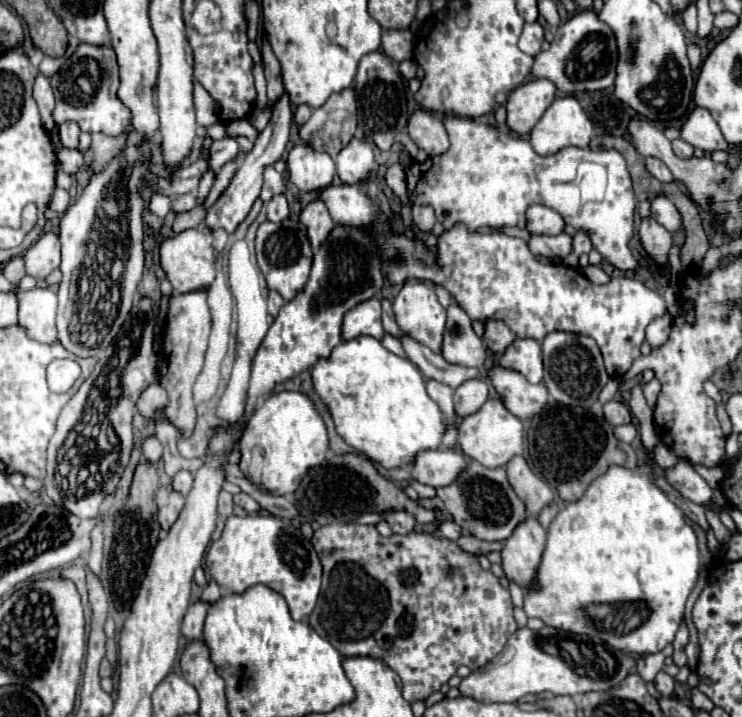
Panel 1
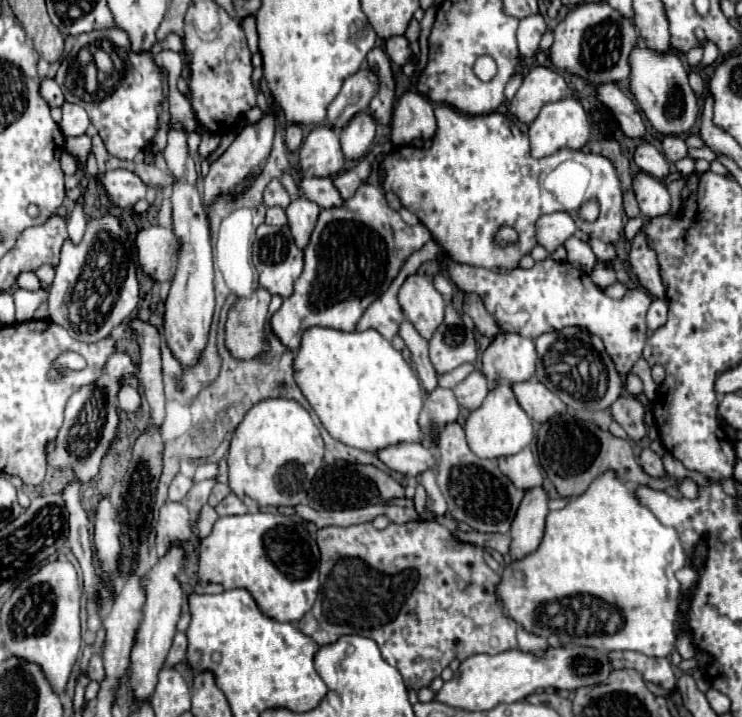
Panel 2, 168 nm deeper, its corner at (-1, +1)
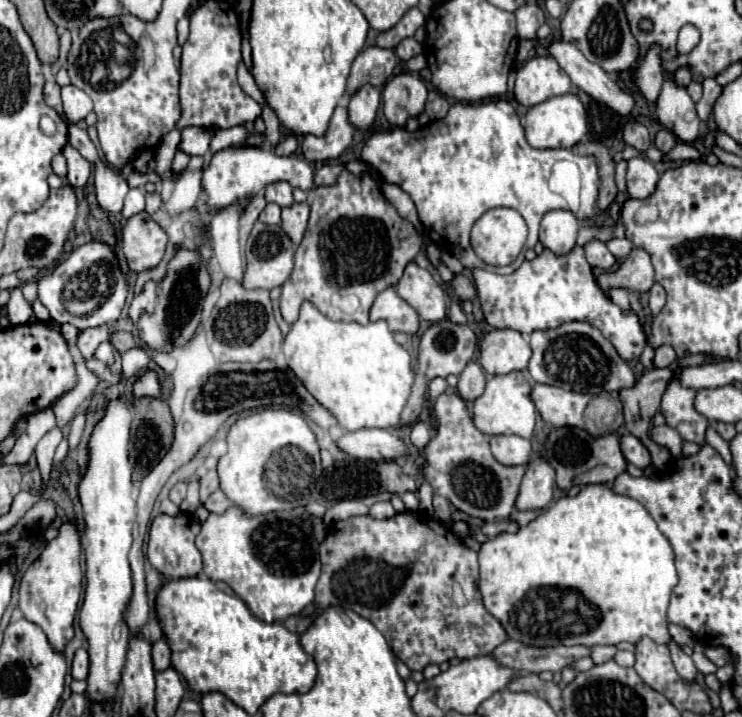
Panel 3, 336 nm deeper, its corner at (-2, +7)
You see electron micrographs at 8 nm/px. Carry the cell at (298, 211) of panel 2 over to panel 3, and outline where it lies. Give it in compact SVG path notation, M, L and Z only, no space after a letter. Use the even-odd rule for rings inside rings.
M294 203L292 207L282 209L282 229L284 229L284 233L288 233L294 247L304 237L306 223L308 223L308 213L310 213L308 203Z

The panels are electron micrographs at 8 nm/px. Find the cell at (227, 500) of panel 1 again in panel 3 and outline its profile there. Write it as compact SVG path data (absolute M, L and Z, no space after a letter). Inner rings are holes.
M210 469L200 477L200 501L206 501L208 495L214 493L216 489L218 489L218 475L214 469Z

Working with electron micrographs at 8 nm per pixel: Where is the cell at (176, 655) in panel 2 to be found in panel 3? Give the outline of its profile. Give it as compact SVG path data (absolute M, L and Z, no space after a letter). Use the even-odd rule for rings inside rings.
M160 639L152 645L152 661L154 661L154 671L156 673L170 667L170 649L168 649L164 639Z

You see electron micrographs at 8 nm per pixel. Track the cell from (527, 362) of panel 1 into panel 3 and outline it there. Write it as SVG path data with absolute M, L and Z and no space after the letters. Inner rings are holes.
M492 329L480 343L480 365L488 375L524 371L530 355L528 341L512 329Z

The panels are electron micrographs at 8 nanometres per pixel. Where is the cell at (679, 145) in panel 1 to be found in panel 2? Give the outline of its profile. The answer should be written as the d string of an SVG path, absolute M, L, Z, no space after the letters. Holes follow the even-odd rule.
M667 135L663 139L663 151L665 151L665 157L671 161L671 163L677 163L685 157L689 157L689 149L685 145L685 141L677 135Z

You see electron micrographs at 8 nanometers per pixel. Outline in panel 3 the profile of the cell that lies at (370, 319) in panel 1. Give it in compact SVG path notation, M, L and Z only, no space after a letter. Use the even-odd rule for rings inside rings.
M392 287L384 289L376 297L370 309L370 321L378 321L378 319L384 319L392 329L392 333L402 331L402 333L414 335L420 327L420 317L416 309L410 307L402 297L398 297L398 293Z

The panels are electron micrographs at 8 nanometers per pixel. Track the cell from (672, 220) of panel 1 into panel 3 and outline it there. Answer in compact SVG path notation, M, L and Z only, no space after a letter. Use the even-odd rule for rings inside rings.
M634 157L628 161L626 171L626 187L630 197L646 199L654 193L660 175L656 173L654 165L646 157Z

